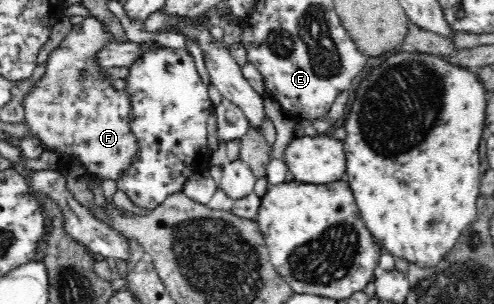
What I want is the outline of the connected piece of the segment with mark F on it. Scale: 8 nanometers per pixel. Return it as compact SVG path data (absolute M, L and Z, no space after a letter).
M86 17L80 25L74 26L68 36L49 54L44 74L39 81L34 82L23 100L24 120L28 121L28 126L40 140L42 148L58 152L63 159L67 156L78 156L88 171L94 174L94 178L100 177L102 180L115 180L120 176L129 165L129 158L135 153L135 138L127 125L129 108L132 107L122 92L113 87L112 78L103 80L99 76L104 68L99 68L93 60L95 52L101 49L106 41L114 41L111 39L96 19Z

